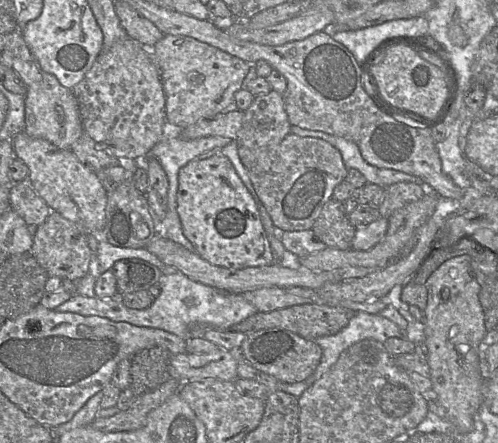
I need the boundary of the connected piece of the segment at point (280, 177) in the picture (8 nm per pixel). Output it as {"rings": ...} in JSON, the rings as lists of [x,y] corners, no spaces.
{"rings":[[[288,134],[278,145],[258,149],[238,146],[255,193],[274,226],[285,231],[310,230],[334,188],[345,180],[347,168],[337,148],[325,140]]]}

